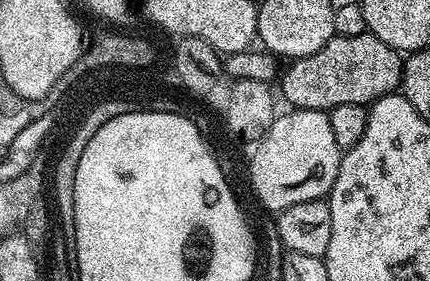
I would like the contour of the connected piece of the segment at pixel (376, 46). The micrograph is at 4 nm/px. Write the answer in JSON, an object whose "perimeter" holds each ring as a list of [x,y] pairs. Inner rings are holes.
{"perimeter":[[[371,32],[356,38],[334,36],[319,50],[299,56],[290,69],[283,71],[282,96],[291,109],[307,108],[317,112],[341,104],[371,105],[381,96],[399,91],[402,82],[403,57],[388,42],[380,42]],[[286,72],[286,73],[285,73]]]}

